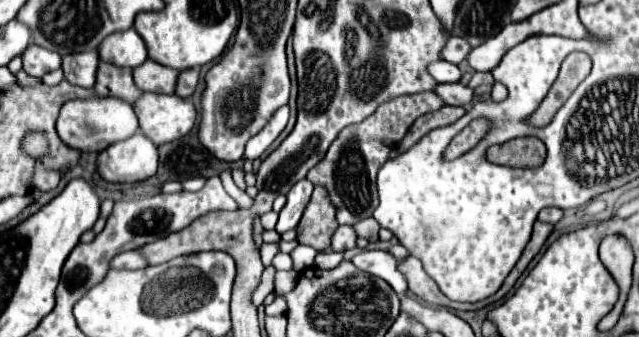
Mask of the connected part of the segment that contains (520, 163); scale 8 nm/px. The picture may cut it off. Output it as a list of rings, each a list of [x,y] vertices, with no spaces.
[[[536,137],[512,139],[508,143],[488,149],[488,161],[496,165],[526,169],[526,167],[540,167],[544,159],[546,159],[546,147]]]

